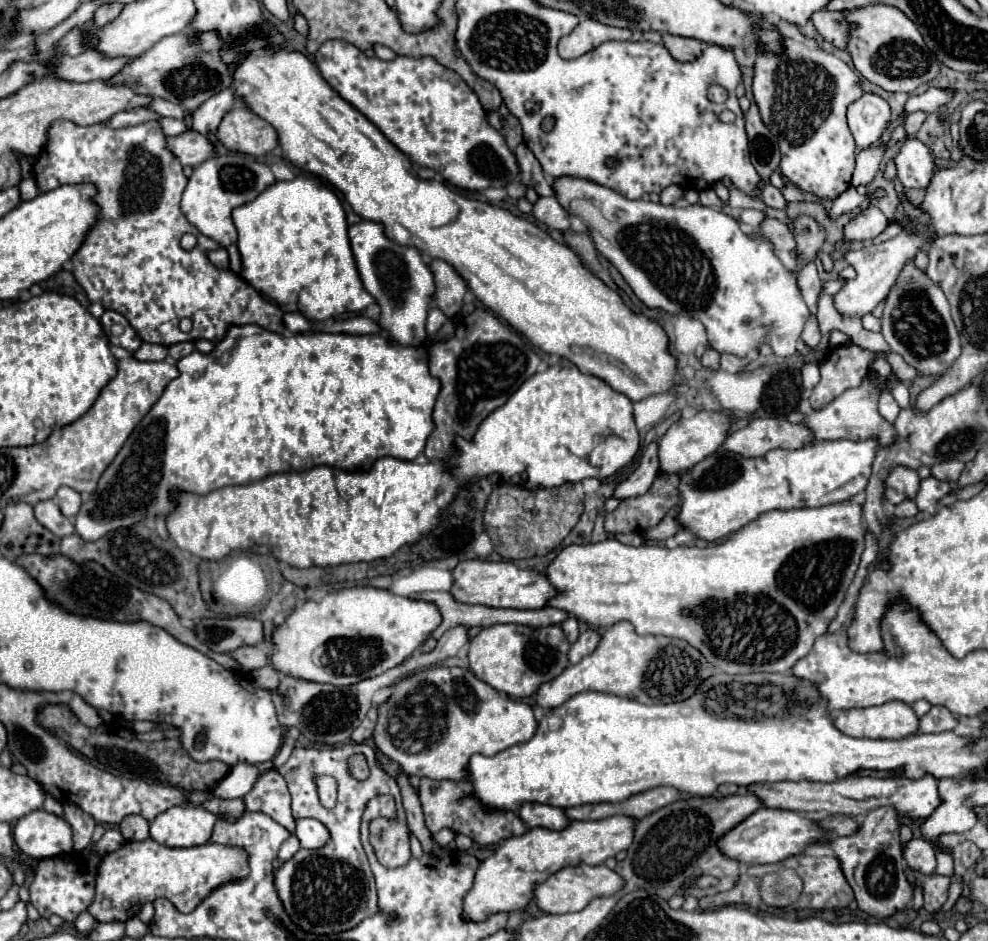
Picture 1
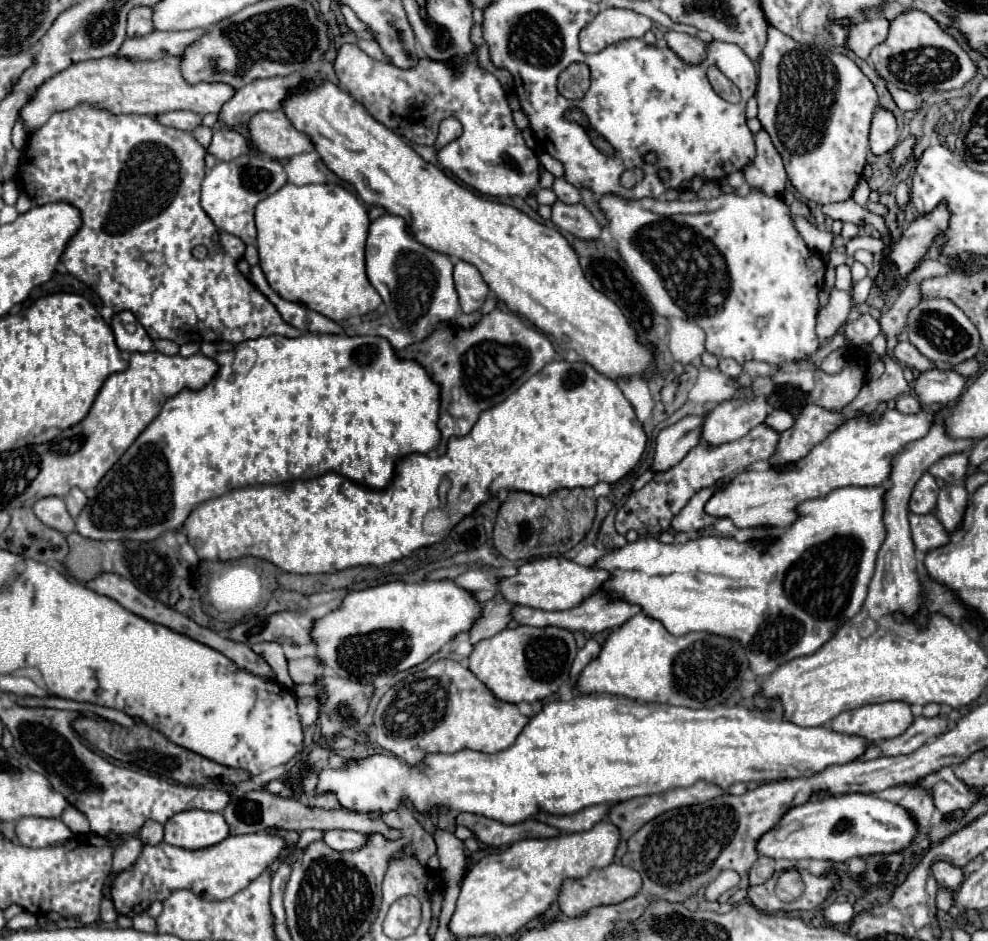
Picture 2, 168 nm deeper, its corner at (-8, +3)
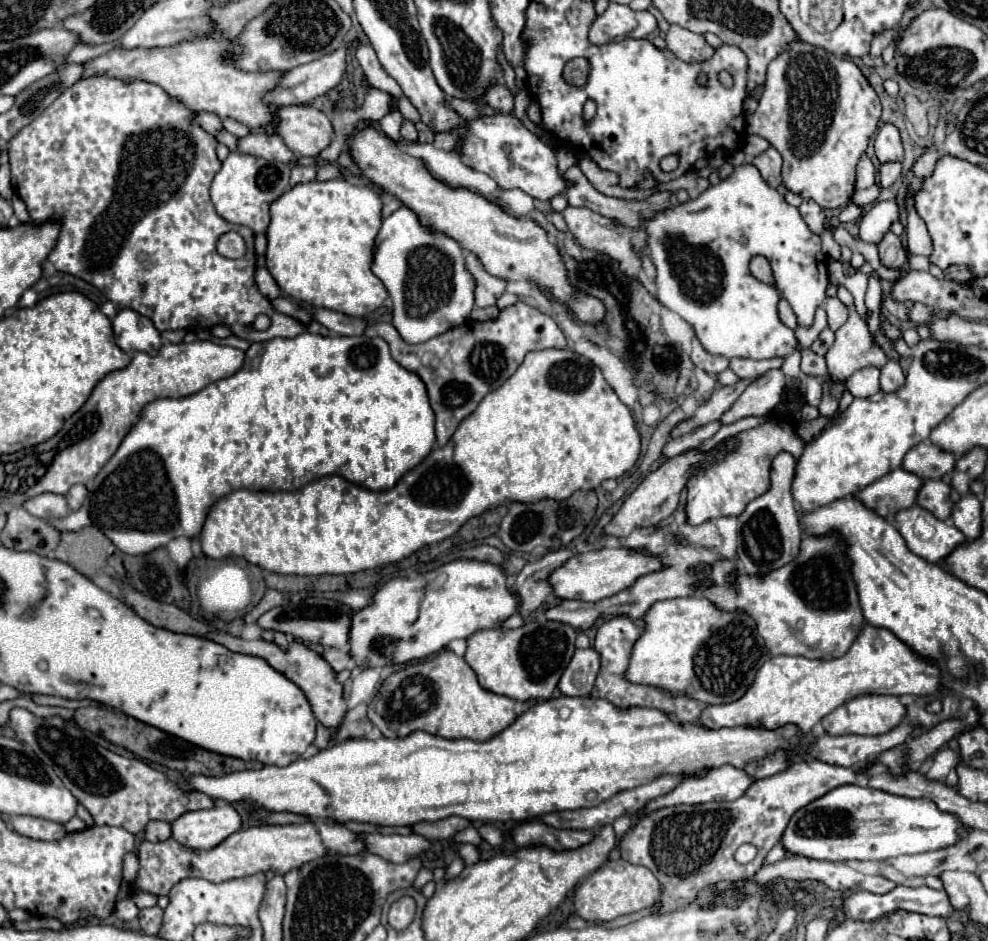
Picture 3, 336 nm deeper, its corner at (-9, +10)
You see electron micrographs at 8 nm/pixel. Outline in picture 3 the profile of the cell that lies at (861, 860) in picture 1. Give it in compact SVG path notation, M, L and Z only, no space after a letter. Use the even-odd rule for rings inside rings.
M942 748L932 758L932 764L926 770L926 776L930 776L930 780L942 780L942 784L956 786L958 784L958 776L956 776L958 762L960 762L960 758L956 752L952 752L950 748Z

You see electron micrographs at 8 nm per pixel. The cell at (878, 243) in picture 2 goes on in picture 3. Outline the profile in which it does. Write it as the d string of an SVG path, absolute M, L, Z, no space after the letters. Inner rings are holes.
M886 232L886 236L878 244L878 250L880 250L882 266L896 268L896 266L902 266L906 262L906 252L902 252L902 242L892 232Z

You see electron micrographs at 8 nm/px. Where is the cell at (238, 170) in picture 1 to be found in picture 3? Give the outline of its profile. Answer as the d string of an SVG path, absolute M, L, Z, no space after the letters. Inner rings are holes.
M230 152L228 158L222 162L220 172L212 180L210 198L216 212L226 222L248 226L254 234L260 234L268 228L270 222L268 204L274 198L278 198L284 190L288 190L290 186L288 180L290 180L290 168L282 162L268 162L264 158Z

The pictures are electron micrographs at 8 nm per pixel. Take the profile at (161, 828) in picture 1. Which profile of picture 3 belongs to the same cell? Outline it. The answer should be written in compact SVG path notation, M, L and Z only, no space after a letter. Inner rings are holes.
M214 806L210 810L194 810L172 822L172 838L192 850L210 850L242 826L232 806Z

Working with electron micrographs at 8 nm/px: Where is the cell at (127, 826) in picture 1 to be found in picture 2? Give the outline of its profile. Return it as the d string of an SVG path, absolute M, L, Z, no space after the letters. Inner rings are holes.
M145 821L145 825L139 831L139 839L143 845L159 845L163 841L163 825L157 821Z

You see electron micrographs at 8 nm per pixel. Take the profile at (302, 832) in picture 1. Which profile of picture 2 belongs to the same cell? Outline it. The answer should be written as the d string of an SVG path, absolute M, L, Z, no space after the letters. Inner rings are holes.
M325 831L323 841L335 851L359 851L367 845L367 837L357 831Z

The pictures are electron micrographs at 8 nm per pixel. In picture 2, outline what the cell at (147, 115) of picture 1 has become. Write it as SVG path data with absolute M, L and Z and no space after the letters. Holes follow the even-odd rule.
M173 111L173 113L165 113L157 119L161 119L161 123L165 123L167 127L175 127L181 131L193 131L195 127L201 125L201 115L195 115L191 111Z

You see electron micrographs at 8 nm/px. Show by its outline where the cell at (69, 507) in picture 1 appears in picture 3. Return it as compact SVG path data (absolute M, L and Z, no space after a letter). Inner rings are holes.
M76 484L76 486L72 486L70 490L68 490L68 494L66 494L66 500L68 500L68 506L72 508L72 510L78 510L80 506L82 506L82 502L84 502L84 498L86 498L86 486L82 486L82 484Z

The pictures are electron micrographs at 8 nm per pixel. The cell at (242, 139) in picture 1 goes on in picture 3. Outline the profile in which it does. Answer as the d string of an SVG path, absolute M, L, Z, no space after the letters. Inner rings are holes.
M282 106L276 112L274 132L296 156L316 158L330 144L332 124L312 106Z

